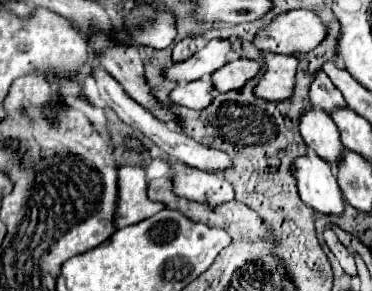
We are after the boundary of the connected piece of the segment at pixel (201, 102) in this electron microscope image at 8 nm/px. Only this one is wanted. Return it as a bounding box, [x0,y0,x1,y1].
[170,78,212,108]

